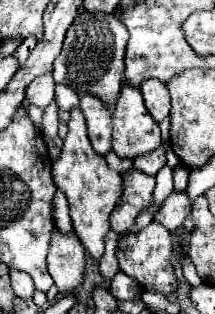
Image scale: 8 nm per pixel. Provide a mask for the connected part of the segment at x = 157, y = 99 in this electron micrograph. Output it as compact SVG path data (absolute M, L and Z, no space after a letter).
M148 79L140 85L140 93L144 97L148 113L160 123L162 119L168 117L170 111L170 93L162 81Z

